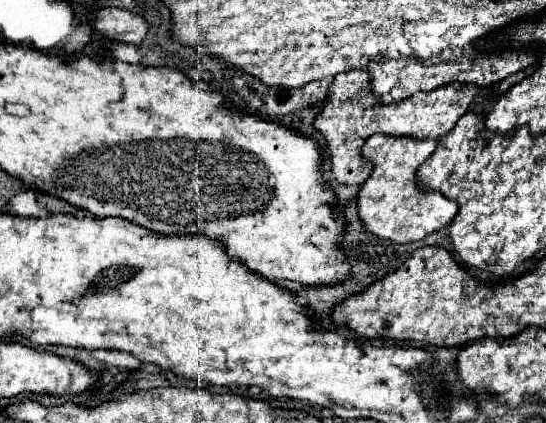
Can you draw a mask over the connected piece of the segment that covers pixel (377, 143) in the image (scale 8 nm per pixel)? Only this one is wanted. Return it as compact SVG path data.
M375 133L367 139L363 147L363 157L373 161L375 169L357 197L359 215L367 233L391 239L395 243L411 243L447 227L453 221L459 205L439 191L425 191L423 187L419 187L417 181L419 165L431 155L435 147L435 139L391 137L383 133Z

